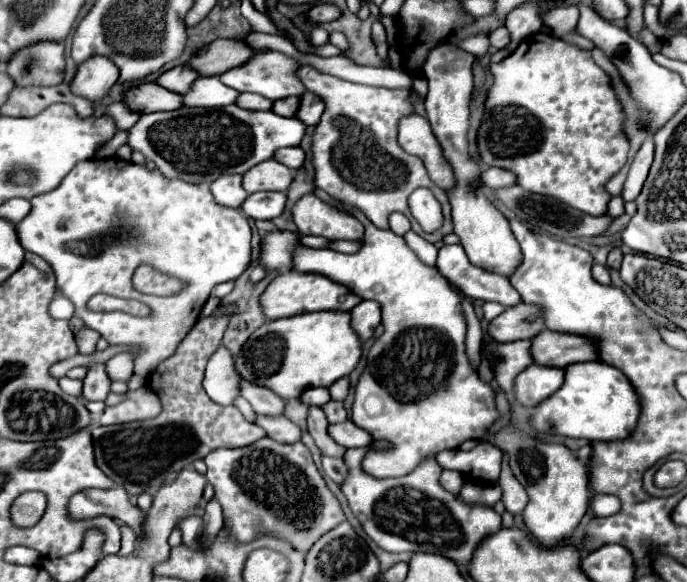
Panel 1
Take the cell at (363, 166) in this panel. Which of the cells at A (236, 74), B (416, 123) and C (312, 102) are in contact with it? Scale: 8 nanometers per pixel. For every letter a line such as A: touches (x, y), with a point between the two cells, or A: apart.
A: touches (299, 79)
B: touches (415, 155)
C: touches (322, 101)

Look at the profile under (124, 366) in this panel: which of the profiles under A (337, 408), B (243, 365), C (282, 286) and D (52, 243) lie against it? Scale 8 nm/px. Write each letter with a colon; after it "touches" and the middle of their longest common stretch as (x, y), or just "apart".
A: apart
B: apart
C: apart
D: touches (133, 364)

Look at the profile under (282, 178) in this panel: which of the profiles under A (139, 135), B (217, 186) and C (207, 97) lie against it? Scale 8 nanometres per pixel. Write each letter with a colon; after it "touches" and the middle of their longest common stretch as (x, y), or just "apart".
A: touches (256, 164)
B: touches (242, 186)
C: apart

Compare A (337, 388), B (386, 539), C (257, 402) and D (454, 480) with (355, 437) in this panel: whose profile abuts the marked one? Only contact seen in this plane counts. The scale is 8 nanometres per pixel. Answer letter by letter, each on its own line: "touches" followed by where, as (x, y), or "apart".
A: apart
B: touches (360, 447)
C: apart
D: apart

